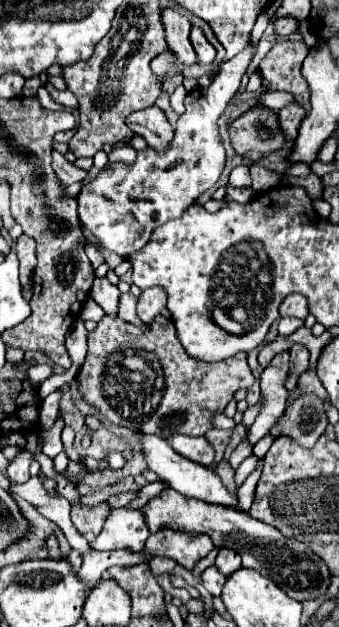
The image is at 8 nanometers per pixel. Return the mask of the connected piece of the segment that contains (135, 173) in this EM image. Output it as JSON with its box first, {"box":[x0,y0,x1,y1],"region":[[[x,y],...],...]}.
{"box":[76,39,256,259],"region":[[[250,39],[236,57],[222,65],[210,87],[196,87],[188,93],[186,113],[174,123],[174,139],[166,149],[154,149],[148,145],[138,151],[132,165],[122,161],[110,163],[82,187],[76,197],[78,217],[84,231],[94,237],[102,249],[128,259],[150,241],[150,235],[158,225],[182,217],[184,211],[220,179],[226,163],[226,151],[220,139],[218,119],[238,91],[240,79],[246,73],[254,51],[256,43]]]}

